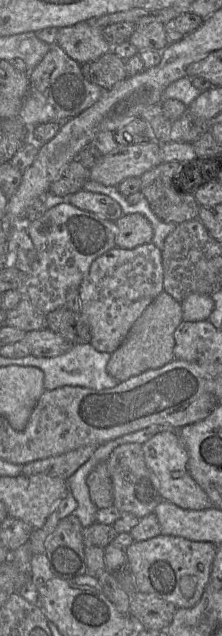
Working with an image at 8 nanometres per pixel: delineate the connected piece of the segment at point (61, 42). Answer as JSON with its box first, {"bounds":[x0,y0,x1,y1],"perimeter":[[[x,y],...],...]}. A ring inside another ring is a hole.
{"bounds":[55,21,113,65],"perimeter":[[[86,21],[59,28],[55,43],[81,65],[98,59],[113,48],[103,38],[102,28]]]}

